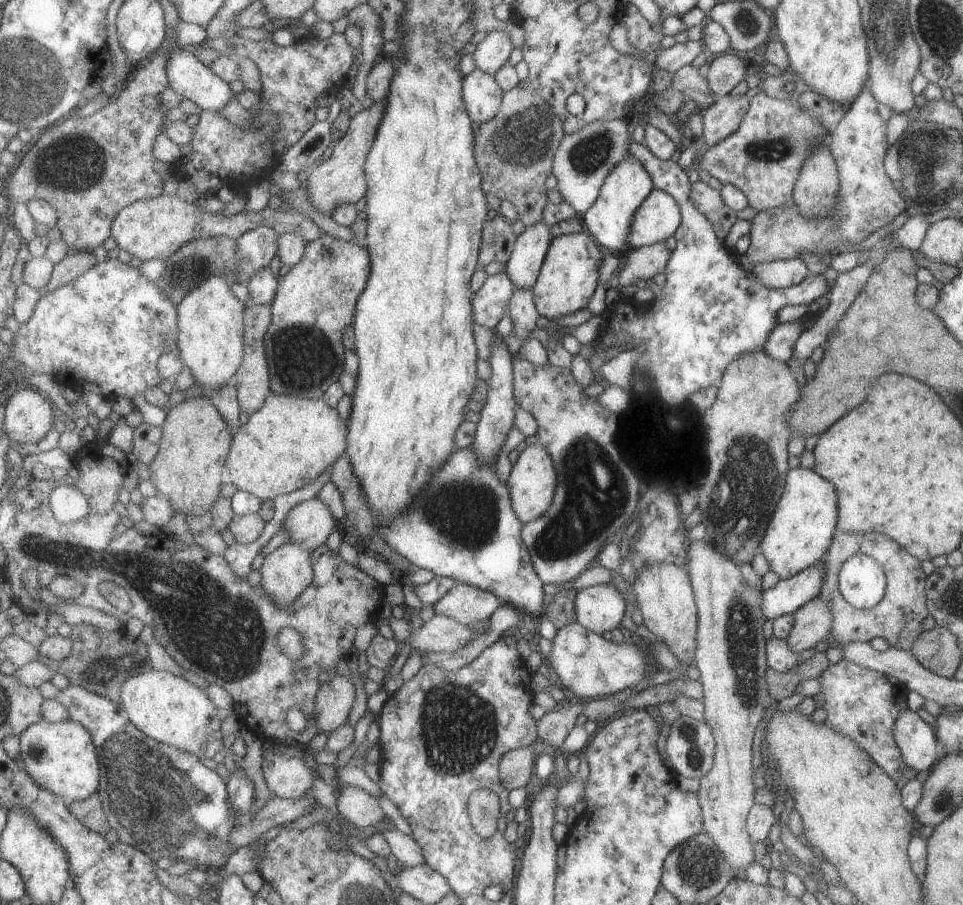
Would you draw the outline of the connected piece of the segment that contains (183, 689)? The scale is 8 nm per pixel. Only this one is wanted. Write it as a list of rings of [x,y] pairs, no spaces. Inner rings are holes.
[[[155,668],[152,672],[132,677],[123,686],[122,702],[136,726],[148,736],[192,751],[203,760],[214,758],[226,746],[222,709],[208,696],[206,690],[183,676]]]

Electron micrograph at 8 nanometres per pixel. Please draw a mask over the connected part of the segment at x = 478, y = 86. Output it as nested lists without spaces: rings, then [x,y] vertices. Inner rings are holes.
[[[476,68],[466,78],[465,98],[472,118],[481,125],[494,120],[503,109],[506,92],[493,74]]]

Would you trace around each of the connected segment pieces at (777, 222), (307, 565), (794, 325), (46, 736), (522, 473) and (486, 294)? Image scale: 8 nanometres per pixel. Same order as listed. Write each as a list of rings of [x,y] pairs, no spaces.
[[[864,84],[864,88],[860,90],[860,94],[854,98],[854,102],[850,105],[846,116],[831,130],[831,138],[828,150],[836,155],[837,169],[840,178],[840,204],[828,212],[826,218],[814,218],[814,220],[806,220],[800,212],[798,206],[793,204],[788,208],[769,208],[768,210],[758,211],[756,216],[751,220],[752,228],[750,229],[751,243],[745,256],[754,264],[788,260],[788,258],[798,258],[802,252],[810,252],[822,258],[830,267],[832,256],[844,250],[844,246],[850,244],[858,244],[862,240],[866,240],[870,234],[876,232],[878,228],[890,224],[898,214],[907,209],[904,194],[898,192],[894,182],[890,180],[890,176],[886,174],[884,161],[887,155],[886,134],[888,134],[888,126],[886,121],[878,112],[878,101],[876,100],[871,84]]]
[[[294,542],[284,543],[271,552],[261,572],[264,590],[284,610],[296,606],[317,578],[312,552]]]
[[[794,320],[794,322],[777,323],[774,330],[770,333],[765,344],[765,352],[778,362],[789,363],[793,356],[793,348],[802,334],[801,320]]]
[[[44,719],[28,727],[20,739],[21,758],[40,786],[59,794],[69,803],[90,798],[99,792],[104,770],[95,738],[87,726],[72,719],[57,723]]]
[[[538,441],[527,447],[514,464],[508,483],[512,491],[512,504],[524,524],[527,525],[542,518],[552,508],[559,489],[559,470],[547,445]]]
[[[508,271],[490,276],[484,288],[475,294],[476,323],[492,330],[498,328],[504,317],[511,314],[516,289],[516,283]]]

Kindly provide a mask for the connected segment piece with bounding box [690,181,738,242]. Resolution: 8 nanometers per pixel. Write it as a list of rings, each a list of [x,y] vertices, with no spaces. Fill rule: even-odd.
[[[694,182],[690,188],[690,200],[696,206],[696,210],[700,210],[710,220],[720,242],[725,242],[725,238],[738,218],[737,212],[722,200],[720,191],[706,182]]]

